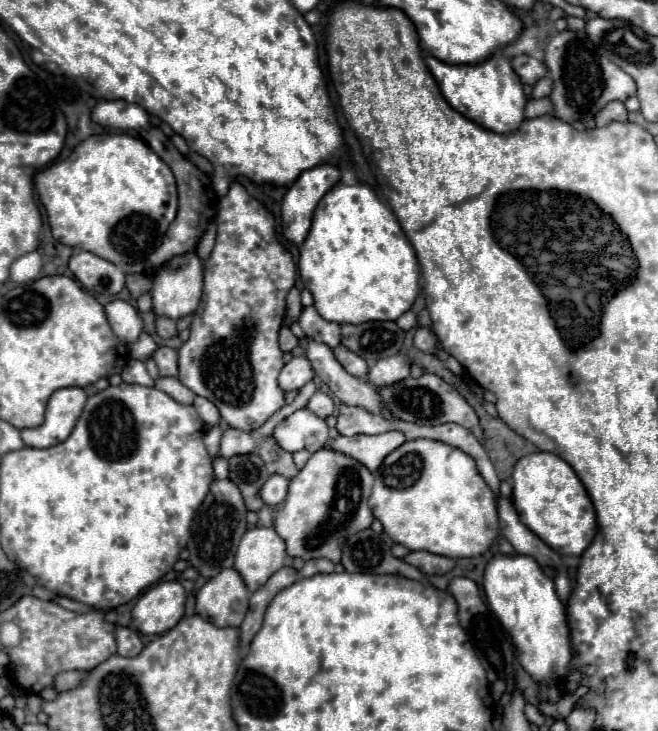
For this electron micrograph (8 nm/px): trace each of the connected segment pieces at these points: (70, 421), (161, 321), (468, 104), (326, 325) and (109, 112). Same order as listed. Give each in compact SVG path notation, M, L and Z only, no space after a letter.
M72 386L56 390L48 400L44 424L38 428L22 430L24 444L32 448L50 448L58 442L64 442L70 436L78 416L82 414L86 400L88 394L84 388Z
M156 318L156 332L160 338L168 340L168 338L174 338L178 334L176 330L176 322L170 320L170 318Z
M494 54L484 64L460 64L450 66L440 62L434 56L426 56L426 64L434 76L434 80L440 86L440 92L448 100L448 104L460 112L464 118L480 124L482 128L496 132L496 134L512 134L520 128L524 122L524 110L526 110L526 94L522 90L522 84L518 76L514 74L510 60Z
M314 306L304 308L298 322L300 322L304 334L336 334L336 324L322 320Z
M104 100L92 108L92 120L102 126L140 130L148 128L148 112L138 104L128 104L124 100Z

